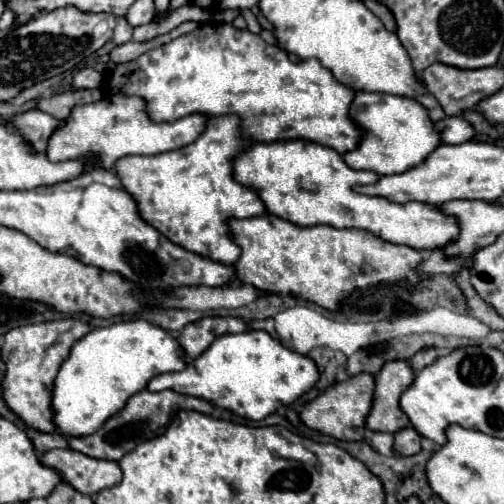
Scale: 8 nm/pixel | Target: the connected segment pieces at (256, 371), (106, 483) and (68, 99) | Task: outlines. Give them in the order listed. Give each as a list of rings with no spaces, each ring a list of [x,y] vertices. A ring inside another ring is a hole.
[[[244,331],[244,333],[226,333],[214,339],[214,343],[200,355],[196,357],[192,363],[188,363],[186,369],[182,371],[174,371],[174,373],[162,373],[156,375],[148,381],[148,391],[164,391],[164,389],[172,389],[176,393],[182,395],[190,395],[190,397],[200,397],[210,401],[212,405],[218,405],[222,409],[228,409],[244,419],[250,421],[260,421],[266,415],[274,413],[278,407],[292,403],[296,397],[300,397],[302,393],[310,391],[312,385],[318,381],[318,371],[316,365],[310,357],[298,355],[290,349],[286,349],[280,341],[276,341],[274,337],[270,337],[266,331]]]
[[[50,449],[40,455],[40,463],[56,469],[62,481],[88,497],[94,497],[100,489],[112,487],[122,479],[116,461],[96,461],[72,449]]]
[[[74,89],[74,91],[66,91],[60,95],[52,95],[52,97],[42,97],[38,99],[36,109],[52,115],[54,119],[62,121],[64,117],[68,117],[72,105],[86,105],[92,101],[100,101],[102,99],[102,89]]]

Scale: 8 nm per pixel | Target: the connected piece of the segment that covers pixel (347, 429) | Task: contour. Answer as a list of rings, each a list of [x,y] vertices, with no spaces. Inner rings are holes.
[[[358,373],[346,381],[330,385],[324,393],[320,393],[314,401],[306,403],[300,419],[306,427],[316,429],[320,433],[326,433],[334,439],[344,441],[362,441],[366,433],[366,415],[372,405],[372,393],[374,393],[374,377],[370,373]]]

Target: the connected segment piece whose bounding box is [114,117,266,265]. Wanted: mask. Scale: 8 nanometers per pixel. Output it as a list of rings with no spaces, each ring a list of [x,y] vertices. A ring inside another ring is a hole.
[[[210,117],[194,143],[150,157],[122,157],[114,165],[114,173],[126,193],[134,197],[138,213],[146,223],[196,255],[232,265],[240,257],[240,247],[232,241],[226,219],[266,213],[260,197],[232,179],[232,159],[246,147],[248,141],[240,137],[240,121],[236,117]]]

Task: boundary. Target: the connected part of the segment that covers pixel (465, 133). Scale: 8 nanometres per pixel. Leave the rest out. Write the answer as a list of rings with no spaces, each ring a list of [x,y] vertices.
[[[444,117],[442,121],[436,121],[434,127],[440,133],[442,143],[464,143],[474,137],[474,129],[462,117]]]

